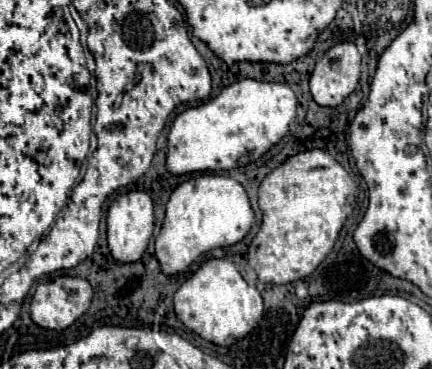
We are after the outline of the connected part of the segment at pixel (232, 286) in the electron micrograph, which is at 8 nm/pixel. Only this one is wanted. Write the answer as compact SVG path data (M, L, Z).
M208 259L200 269L174 293L176 317L202 339L214 345L234 345L244 339L260 321L264 313L262 295L248 287L238 269L228 259Z

